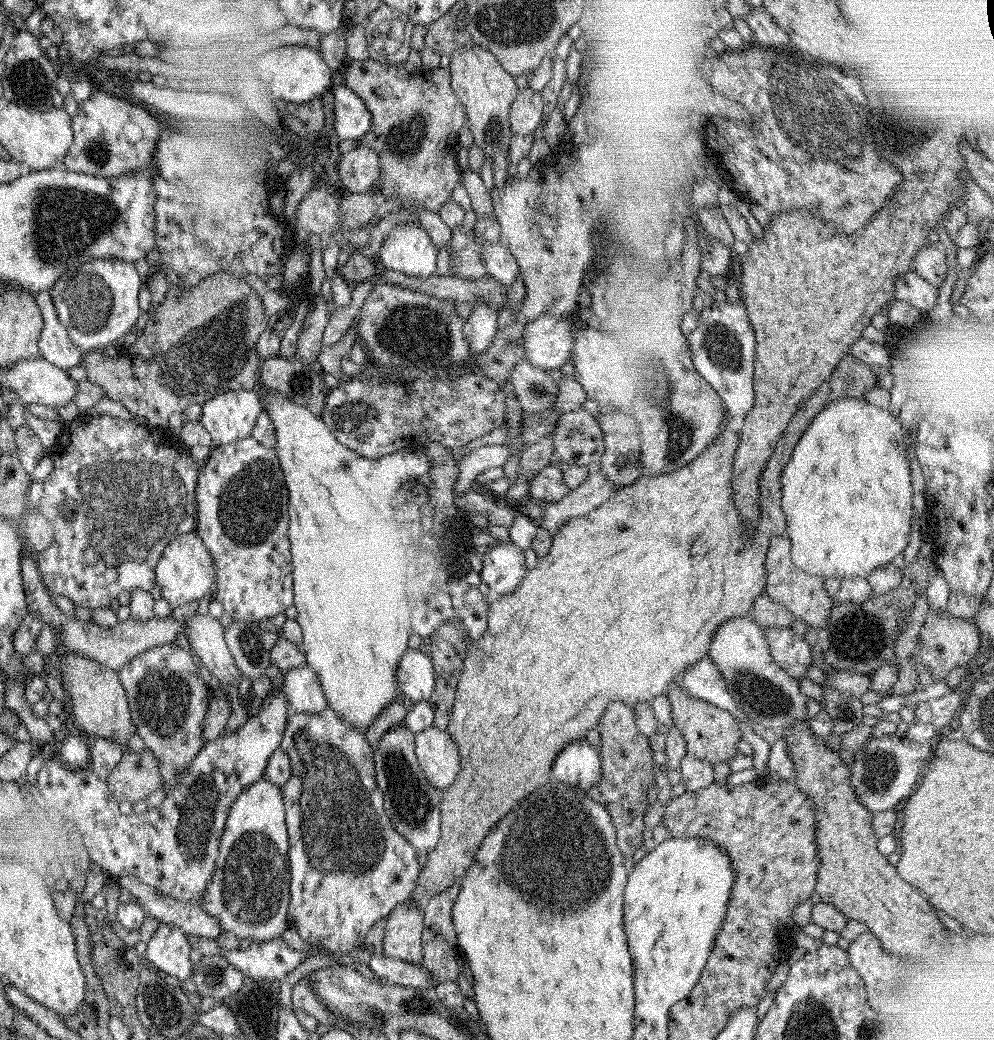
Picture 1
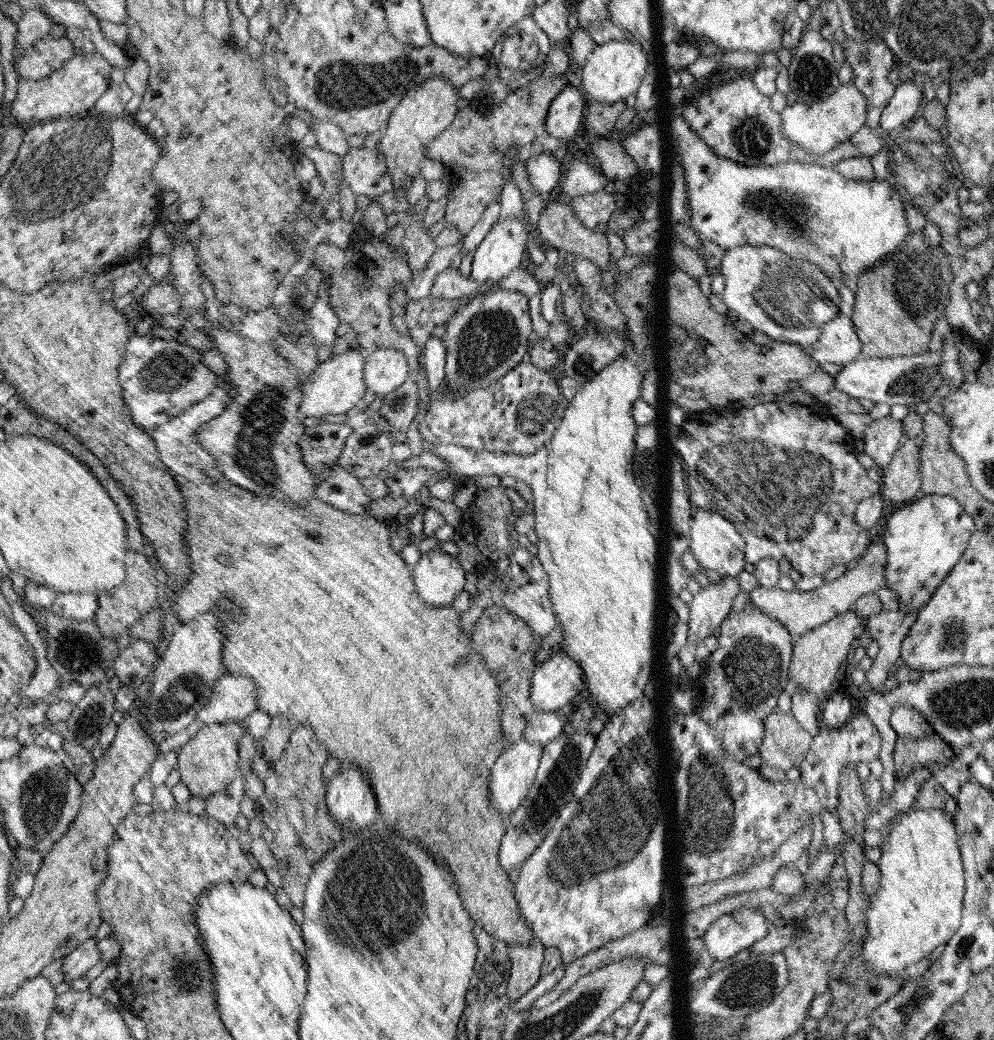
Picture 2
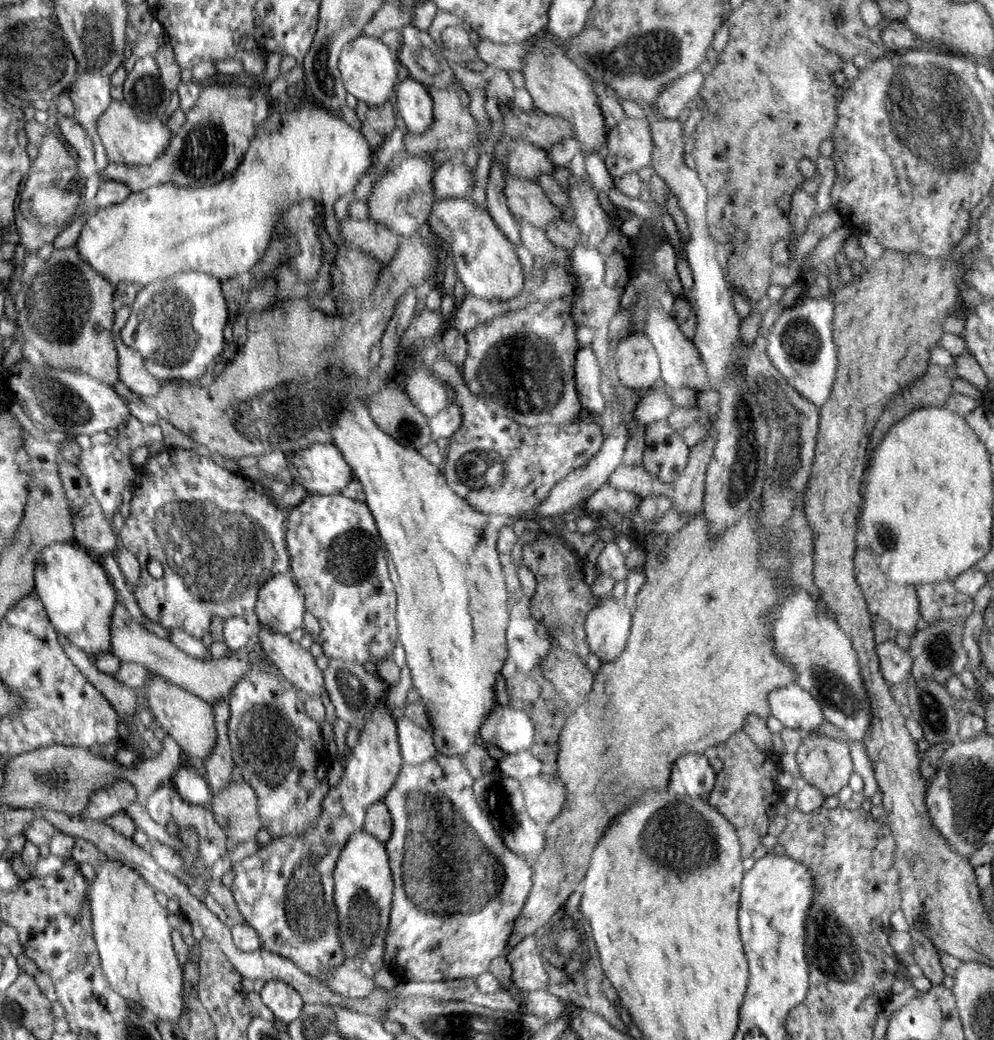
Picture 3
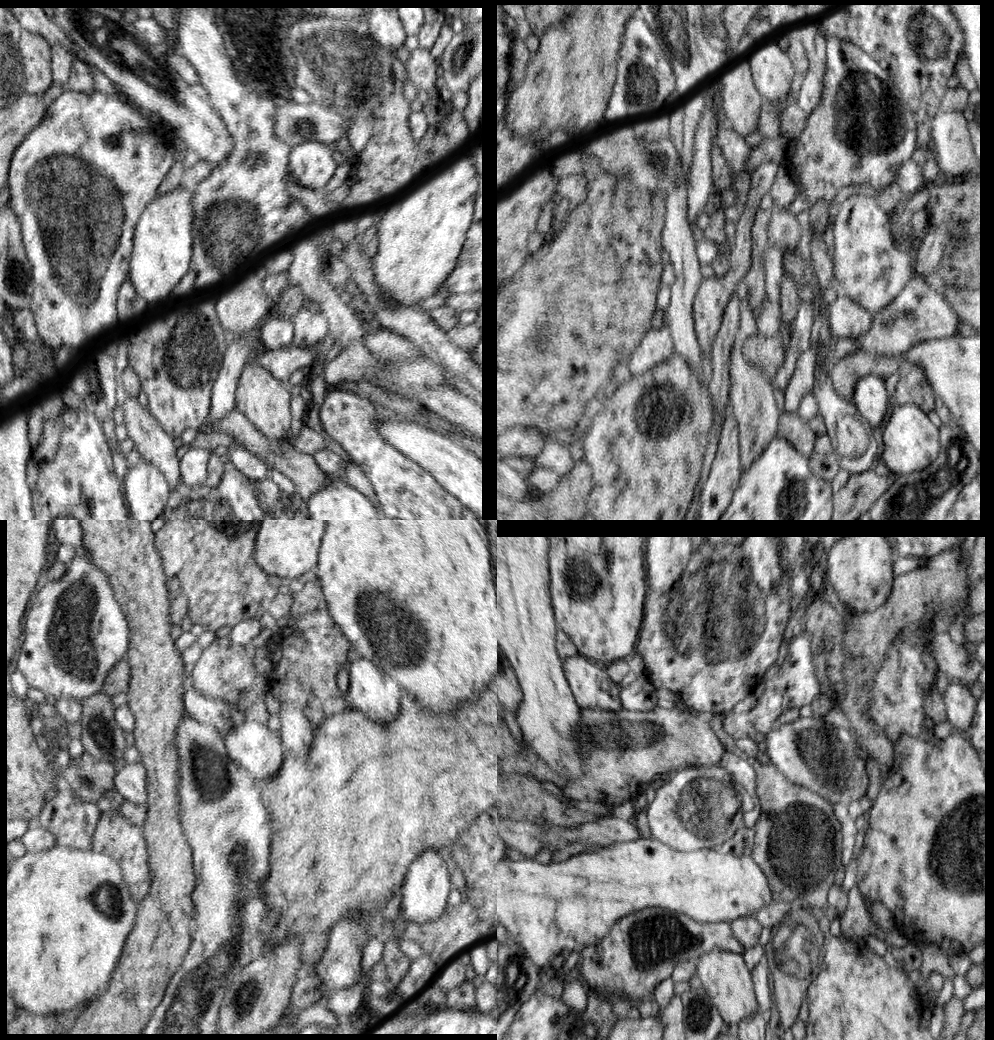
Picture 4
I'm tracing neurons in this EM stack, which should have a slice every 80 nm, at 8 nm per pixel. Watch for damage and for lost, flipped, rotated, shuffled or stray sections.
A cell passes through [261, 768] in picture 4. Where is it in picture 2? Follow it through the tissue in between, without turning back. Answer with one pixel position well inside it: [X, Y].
[233, 698]

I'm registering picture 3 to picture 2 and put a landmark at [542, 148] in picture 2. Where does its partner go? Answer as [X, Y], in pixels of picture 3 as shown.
[440, 151]

